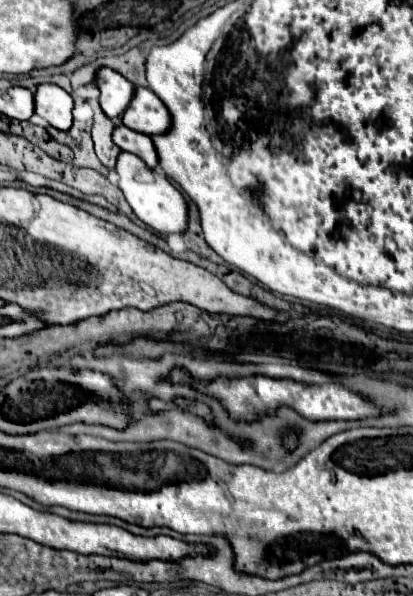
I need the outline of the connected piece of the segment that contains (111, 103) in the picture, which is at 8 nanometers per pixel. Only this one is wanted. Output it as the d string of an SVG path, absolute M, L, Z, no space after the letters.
M112 68L96 72L96 86L100 90L100 106L108 118L120 116L134 96L134 84Z

